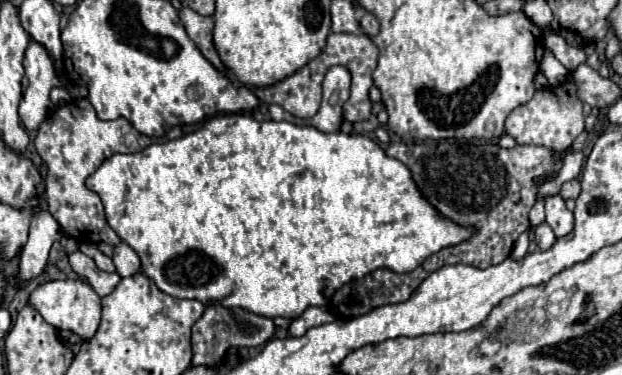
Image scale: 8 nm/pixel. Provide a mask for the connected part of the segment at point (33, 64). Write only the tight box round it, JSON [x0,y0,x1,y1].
[19,42,65,130]

